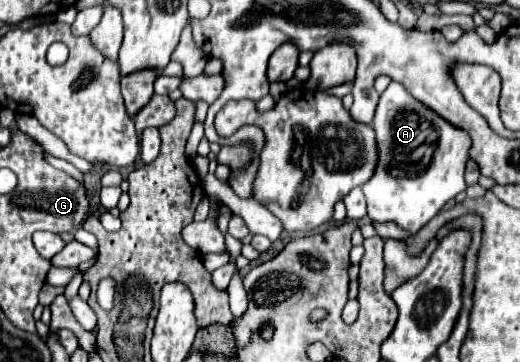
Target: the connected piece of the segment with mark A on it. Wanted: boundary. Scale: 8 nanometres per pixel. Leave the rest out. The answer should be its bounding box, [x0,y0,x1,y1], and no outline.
[362,82,472,232]

